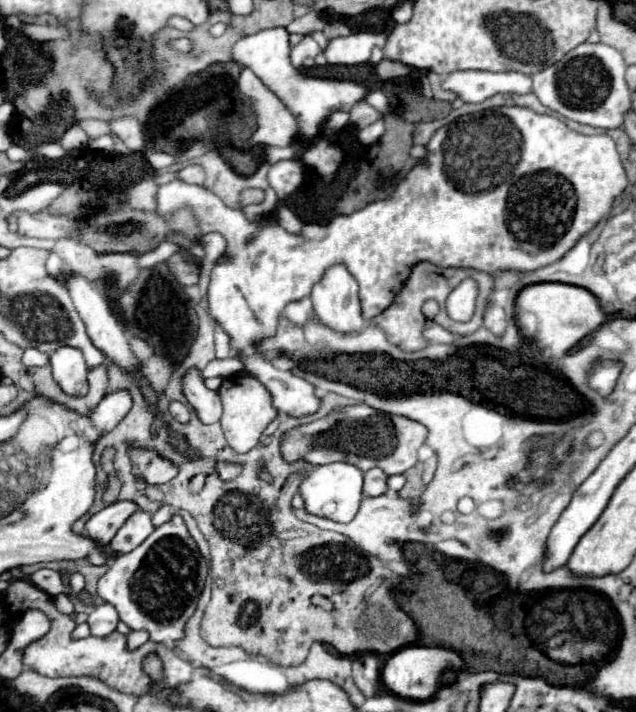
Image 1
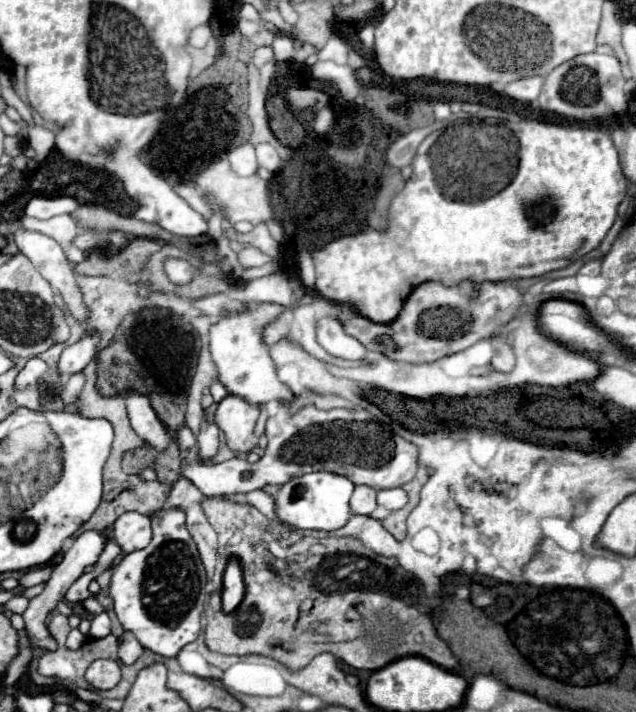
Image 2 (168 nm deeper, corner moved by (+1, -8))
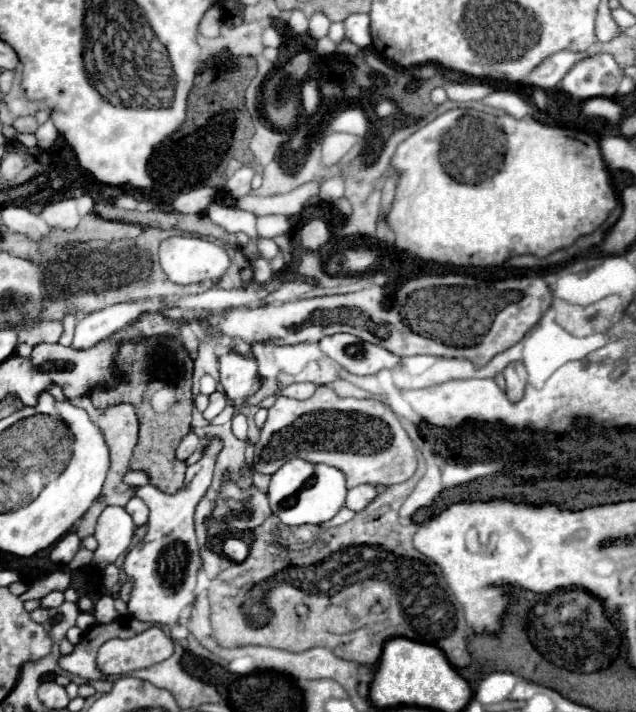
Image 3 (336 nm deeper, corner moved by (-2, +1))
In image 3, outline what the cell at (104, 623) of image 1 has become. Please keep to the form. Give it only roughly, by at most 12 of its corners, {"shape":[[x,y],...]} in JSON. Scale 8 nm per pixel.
{"shape":[[113,596],[97,600],[93,614],[97,622],[107,624],[117,618]]}

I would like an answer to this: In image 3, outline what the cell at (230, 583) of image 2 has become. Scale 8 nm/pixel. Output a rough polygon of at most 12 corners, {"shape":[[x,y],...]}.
{"shape":[[227,476],[205,520],[233,562],[249,556],[249,532],[271,516],[267,494]]}

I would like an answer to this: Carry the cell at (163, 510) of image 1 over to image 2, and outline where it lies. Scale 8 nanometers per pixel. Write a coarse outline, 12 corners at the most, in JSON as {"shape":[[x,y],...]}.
{"shape":[[180,479],[164,507],[186,509],[198,497],[198,489]]}

